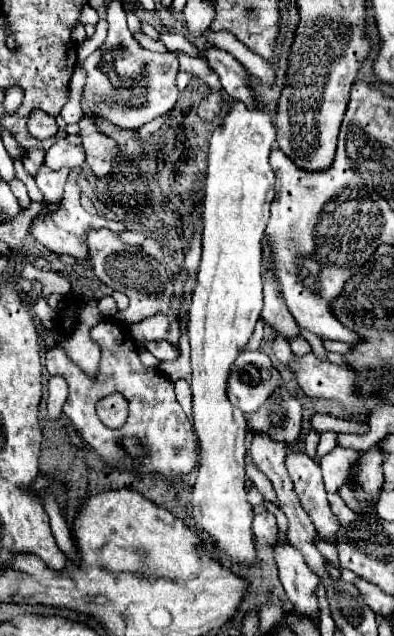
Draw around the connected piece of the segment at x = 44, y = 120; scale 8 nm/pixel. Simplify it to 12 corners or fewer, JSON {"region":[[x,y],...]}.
{"region":[[41,109],[29,113],[29,133],[39,141],[57,135],[57,123]]}

